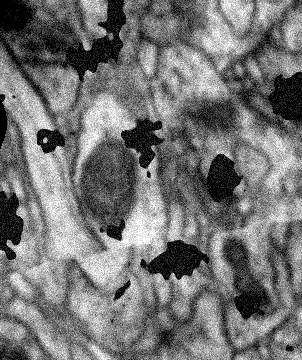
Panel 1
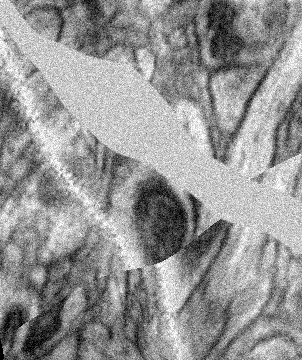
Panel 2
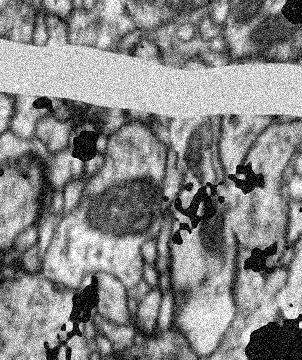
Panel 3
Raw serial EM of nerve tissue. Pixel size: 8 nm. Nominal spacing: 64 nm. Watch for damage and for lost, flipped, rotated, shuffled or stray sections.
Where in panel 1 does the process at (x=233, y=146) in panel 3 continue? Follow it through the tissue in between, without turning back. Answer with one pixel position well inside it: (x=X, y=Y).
(x=57, y=83)

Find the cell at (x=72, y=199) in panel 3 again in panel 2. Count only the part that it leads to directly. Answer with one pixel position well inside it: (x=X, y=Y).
(x=18, y=168)

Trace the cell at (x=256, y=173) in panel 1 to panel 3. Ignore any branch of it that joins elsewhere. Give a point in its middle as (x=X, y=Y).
(x=37, y=333)

